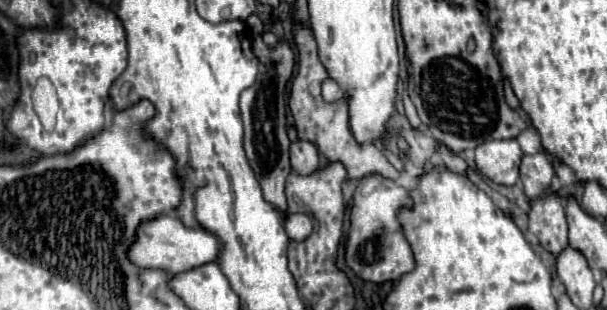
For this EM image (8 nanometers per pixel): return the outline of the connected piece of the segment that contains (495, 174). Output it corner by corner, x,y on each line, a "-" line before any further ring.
516,139
484,141
476,147
476,167
490,181
500,185
516,185
522,151

